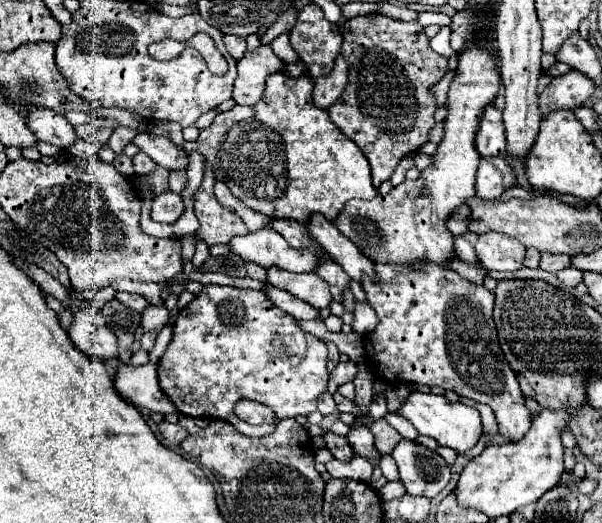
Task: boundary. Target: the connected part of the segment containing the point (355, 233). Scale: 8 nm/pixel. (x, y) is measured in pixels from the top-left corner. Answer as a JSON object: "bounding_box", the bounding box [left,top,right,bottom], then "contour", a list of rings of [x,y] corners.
{"bounding_box":[335,41,501,265],"contour":[[[485,41],[471,45],[459,55],[457,77],[449,87],[445,137],[439,143],[435,161],[417,181],[405,181],[387,195],[375,199],[351,199],[335,219],[335,227],[349,237],[371,261],[381,263],[417,263],[433,261],[447,265],[455,257],[453,235],[445,229],[445,221],[457,205],[475,195],[475,173],[479,153],[475,149],[475,133],[481,121],[481,109],[495,101],[501,87],[495,51]]]}

